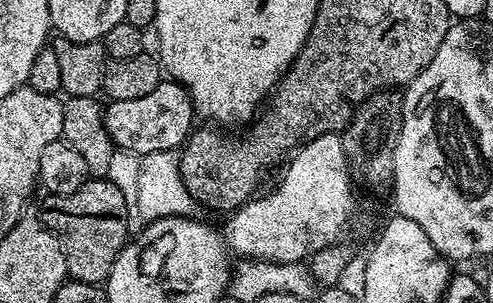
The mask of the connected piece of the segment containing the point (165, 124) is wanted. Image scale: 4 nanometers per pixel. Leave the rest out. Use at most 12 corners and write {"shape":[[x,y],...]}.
{"shape":[[183,85],[110,101],[116,149],[176,151],[197,113]]}

